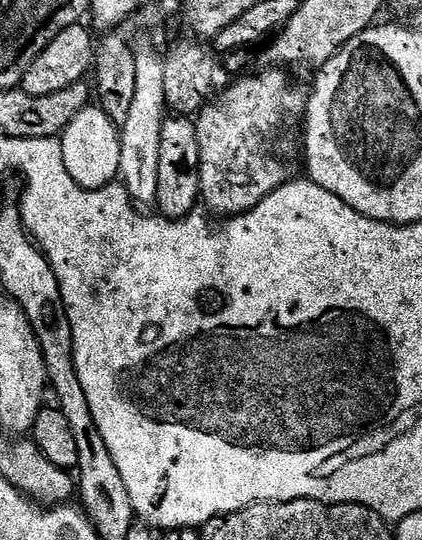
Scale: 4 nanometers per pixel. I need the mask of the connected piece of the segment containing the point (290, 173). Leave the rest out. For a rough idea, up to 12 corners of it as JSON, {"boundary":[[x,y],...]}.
{"boundary":[[264,72],[194,120],[209,213],[301,175],[309,93]]}

